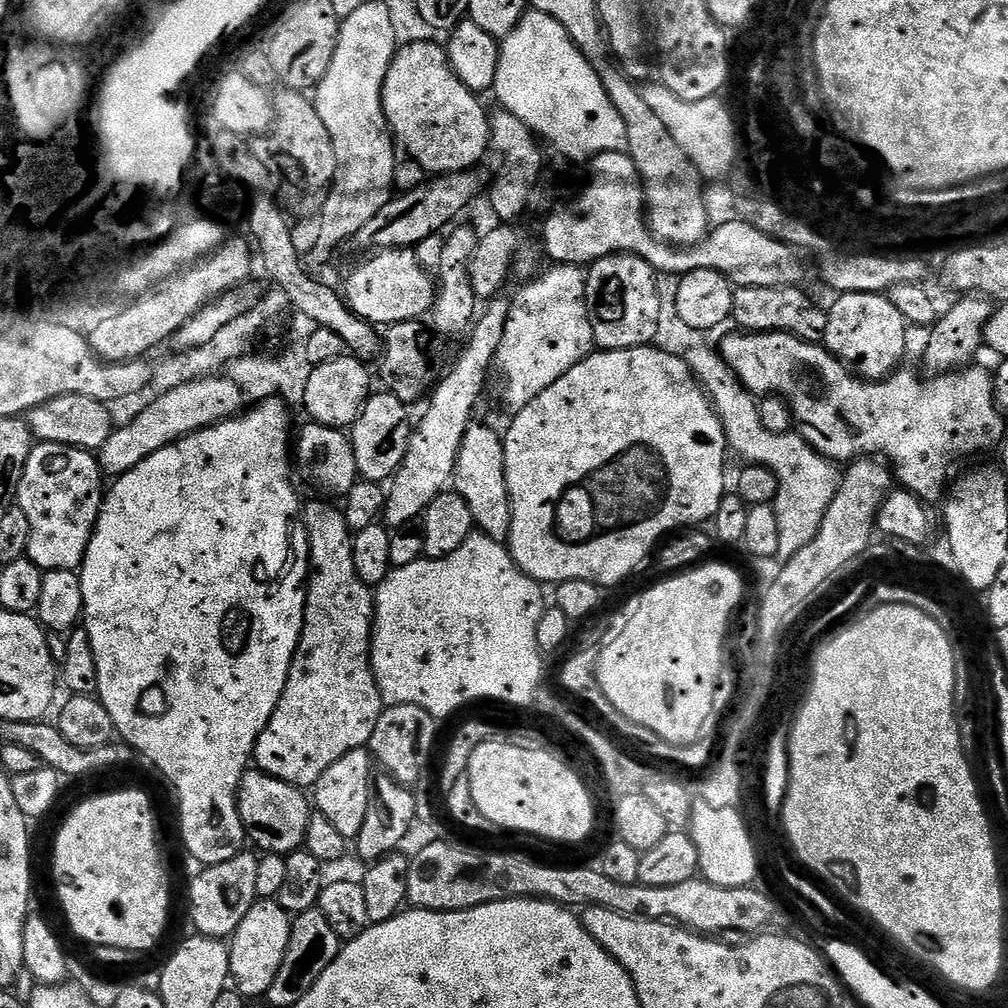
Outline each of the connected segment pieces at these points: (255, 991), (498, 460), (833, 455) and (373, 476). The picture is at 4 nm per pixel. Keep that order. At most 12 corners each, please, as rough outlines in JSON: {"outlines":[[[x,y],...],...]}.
{"outlines":[[[257,899],[230,937],[229,970],[245,998],[267,997],[293,917]],[[479,422],[456,459],[454,491],[483,535],[512,532],[504,441]],[[788,332],[718,344],[827,460],[931,502],[1004,440],[993,373],[862,380]],[[369,395],[351,425],[359,479],[388,482],[406,458],[409,405]]]}

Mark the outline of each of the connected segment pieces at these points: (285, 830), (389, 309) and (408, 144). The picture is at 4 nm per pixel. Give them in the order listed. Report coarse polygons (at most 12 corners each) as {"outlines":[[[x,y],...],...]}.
{"outlines":[[[259,770],[236,791],[239,823],[264,854],[305,847],[303,791]],[[385,248],[342,296],[377,326],[420,320],[437,285],[412,248]],[[428,40],[384,79],[393,137],[428,174],[472,170],[490,116]]]}

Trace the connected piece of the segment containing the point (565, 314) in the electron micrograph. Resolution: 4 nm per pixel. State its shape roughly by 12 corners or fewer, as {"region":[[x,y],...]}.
{"region":[[586,272],[511,297],[495,367],[515,414],[592,355]]}

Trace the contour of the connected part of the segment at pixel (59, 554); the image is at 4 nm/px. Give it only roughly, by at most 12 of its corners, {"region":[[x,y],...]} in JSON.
{"region":[[37,443],[14,493],[44,572],[84,563],[106,477],[89,449]]}

